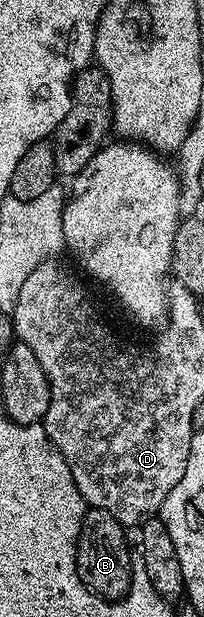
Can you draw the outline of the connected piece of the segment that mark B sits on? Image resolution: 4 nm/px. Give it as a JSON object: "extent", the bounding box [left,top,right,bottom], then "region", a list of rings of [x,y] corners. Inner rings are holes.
{"extent":[75,507,133,599],"region":[[[96,507],[84,510],[83,528],[75,546],[75,568],[84,587],[103,599],[124,599],[131,588],[133,551],[127,548],[127,535],[123,531],[126,531],[124,524],[119,523],[113,513],[105,513],[105,509]]]}

